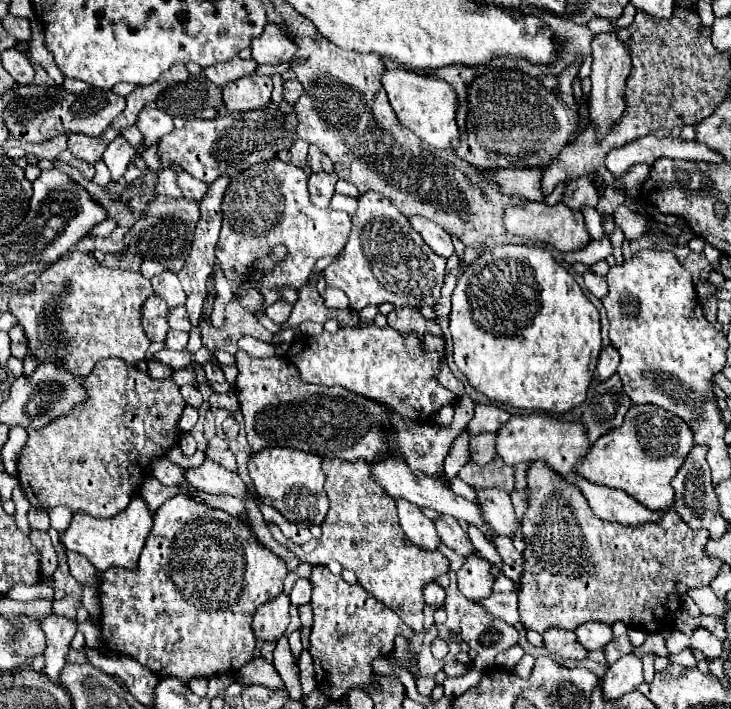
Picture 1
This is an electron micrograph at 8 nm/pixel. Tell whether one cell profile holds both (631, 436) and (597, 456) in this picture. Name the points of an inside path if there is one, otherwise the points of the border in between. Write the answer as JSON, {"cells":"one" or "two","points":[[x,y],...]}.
{"cells":"one","points":[[614,450]]}

